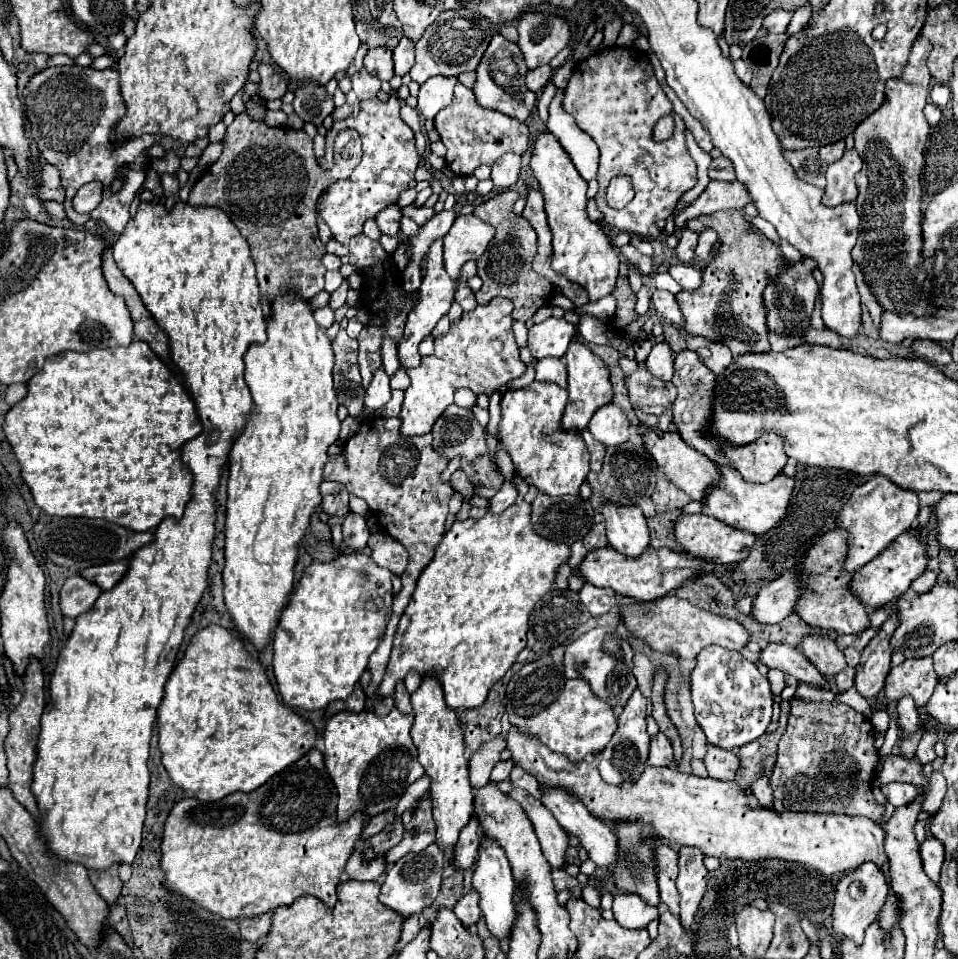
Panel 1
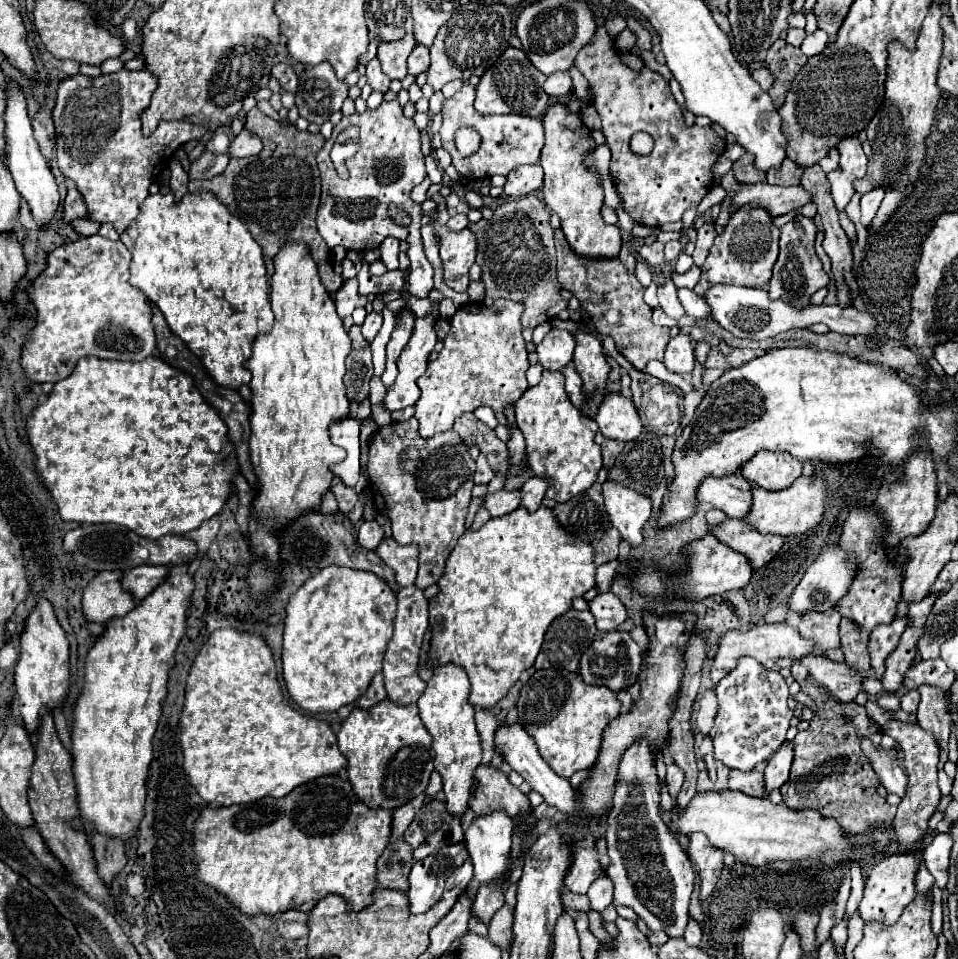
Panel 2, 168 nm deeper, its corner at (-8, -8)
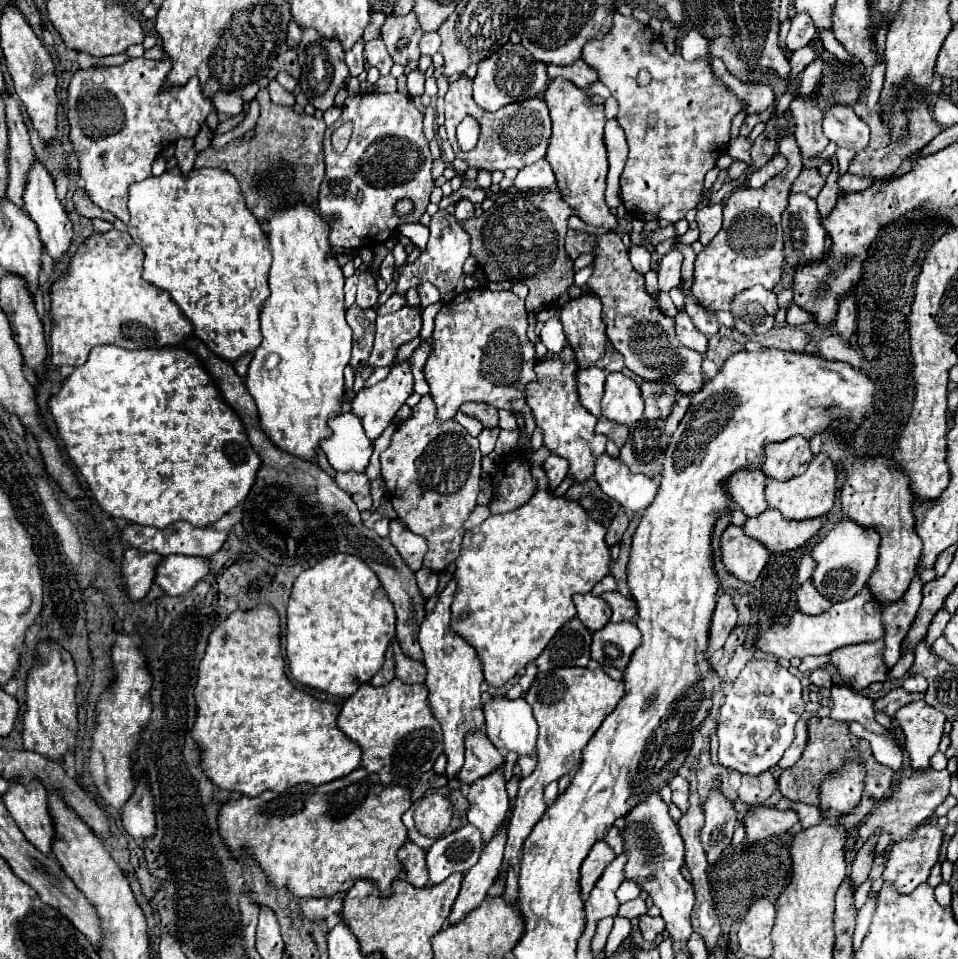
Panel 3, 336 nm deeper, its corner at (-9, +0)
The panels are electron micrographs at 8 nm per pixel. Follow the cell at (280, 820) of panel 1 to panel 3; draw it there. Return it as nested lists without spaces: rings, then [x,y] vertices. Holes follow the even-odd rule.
[[[358,767],[348,777],[340,777],[328,785],[302,783],[294,785],[284,793],[264,791],[256,797],[238,797],[224,803],[220,809],[218,831],[224,843],[234,851],[248,849],[256,855],[256,861],[266,871],[268,879],[276,887],[286,887],[298,897],[320,897],[348,891],[356,881],[376,881],[382,895],[392,895],[392,881],[404,871],[396,853],[406,843],[408,833],[402,823],[402,815],[410,809],[412,789],[402,785],[382,785],[376,773],[368,773]]]

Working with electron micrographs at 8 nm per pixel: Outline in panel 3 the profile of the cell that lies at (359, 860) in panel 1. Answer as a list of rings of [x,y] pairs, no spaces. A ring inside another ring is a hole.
[[[410,841],[398,851],[398,859],[404,865],[404,879],[414,887],[428,887],[428,867],[426,867],[426,851]]]

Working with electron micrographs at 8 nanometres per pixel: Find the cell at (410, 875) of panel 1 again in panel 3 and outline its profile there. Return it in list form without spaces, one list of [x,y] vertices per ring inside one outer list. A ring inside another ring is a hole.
[[[470,823],[434,841],[426,857],[430,883],[438,885],[452,873],[466,873],[478,861],[482,849],[484,849],[482,833]]]

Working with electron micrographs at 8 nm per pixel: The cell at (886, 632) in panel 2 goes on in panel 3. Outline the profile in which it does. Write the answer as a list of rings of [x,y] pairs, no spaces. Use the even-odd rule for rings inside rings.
[[[916,573],[910,587],[902,595],[902,599],[888,603],[882,611],[882,623],[886,629],[884,659],[886,659],[888,667],[894,667],[894,663],[900,659],[902,641],[904,641],[908,629],[912,627],[912,623],[918,615],[918,607],[922,603],[922,587],[924,587],[924,583],[920,579],[920,573]]]

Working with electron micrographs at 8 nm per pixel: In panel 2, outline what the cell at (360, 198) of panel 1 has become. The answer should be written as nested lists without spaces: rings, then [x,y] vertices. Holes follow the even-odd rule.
[[[383,101],[377,109],[367,109],[363,115],[351,115],[343,117],[343,121],[333,127],[333,135],[329,141],[325,141],[323,149],[317,155],[319,171],[321,171],[321,205],[317,211],[317,231],[325,239],[325,243],[333,249],[337,245],[353,251],[367,251],[371,247],[379,247],[379,243],[391,235],[397,239],[407,241],[409,247],[406,251],[410,260],[409,265],[409,293],[415,297],[427,297],[427,293],[433,287],[433,267],[425,257],[423,243],[421,243],[421,207],[411,199],[411,189],[419,185],[427,173],[425,173],[425,157],[421,153],[421,141],[419,131],[413,123],[413,119],[407,119],[403,115],[403,109],[399,103]],[[355,123],[361,129],[363,147],[361,151],[347,161],[349,179],[343,181],[329,157],[329,151],[335,143],[335,137],[349,125]],[[389,205],[397,205],[403,209],[413,221],[411,225],[403,227],[395,223],[389,217]]]

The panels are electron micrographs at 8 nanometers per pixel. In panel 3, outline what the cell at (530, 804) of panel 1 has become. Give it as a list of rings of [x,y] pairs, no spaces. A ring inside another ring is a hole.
[[[598,841],[590,855],[584,859],[582,863],[582,877],[580,877],[580,885],[582,885],[582,897],[586,899],[590,895],[590,891],[594,889],[596,881],[600,879],[600,875],[604,873],[604,869],[614,861],[614,849],[610,845],[606,845],[604,841]]]

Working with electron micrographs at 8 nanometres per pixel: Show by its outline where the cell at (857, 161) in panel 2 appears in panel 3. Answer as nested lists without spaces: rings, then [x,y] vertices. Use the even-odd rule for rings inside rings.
[[[834,105],[824,111],[824,135],[838,147],[848,147],[862,151],[868,145],[870,129],[868,125],[852,111],[850,105]]]

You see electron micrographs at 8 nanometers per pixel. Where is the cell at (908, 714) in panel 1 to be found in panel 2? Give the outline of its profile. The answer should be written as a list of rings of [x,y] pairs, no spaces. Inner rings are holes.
[[[907,691],[907,693],[903,693],[903,697],[901,697],[901,709],[903,709],[903,711],[915,713],[915,711],[917,711],[917,705],[919,705],[919,693],[917,693],[917,691]]]

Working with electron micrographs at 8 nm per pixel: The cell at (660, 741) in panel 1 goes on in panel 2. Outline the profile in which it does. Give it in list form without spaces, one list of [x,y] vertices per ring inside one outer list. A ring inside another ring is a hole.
[[[669,763],[667,765],[667,789],[673,799],[677,799],[681,785],[683,785],[683,771],[679,769],[677,763]]]

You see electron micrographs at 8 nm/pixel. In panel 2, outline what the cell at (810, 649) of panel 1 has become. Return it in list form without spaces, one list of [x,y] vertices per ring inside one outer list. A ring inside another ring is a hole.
[[[807,613],[801,617],[799,633],[815,643],[813,653],[825,655],[825,651],[839,647],[839,621],[841,615],[835,613]]]

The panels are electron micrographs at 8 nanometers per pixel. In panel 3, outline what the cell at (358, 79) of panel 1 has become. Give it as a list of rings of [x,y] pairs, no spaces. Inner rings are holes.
[[[372,39],[372,41],[368,41],[366,47],[364,47],[364,53],[366,53],[368,63],[370,63],[372,67],[378,67],[378,69],[380,69],[380,75],[388,75],[388,73],[390,73],[390,67],[392,67],[394,63],[392,63],[392,57],[388,55],[382,39]]]

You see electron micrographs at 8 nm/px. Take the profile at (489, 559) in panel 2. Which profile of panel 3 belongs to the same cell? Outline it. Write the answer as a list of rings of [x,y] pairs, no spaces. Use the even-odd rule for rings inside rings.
[[[536,491],[524,507],[508,515],[490,515],[480,527],[464,533],[460,561],[454,573],[462,589],[454,595],[452,629],[476,647],[488,685],[500,687],[508,683],[544,651],[564,623],[576,617],[572,595],[590,593],[610,573],[612,557],[604,535],[606,527],[594,521],[578,503],[556,497],[550,491]]]

